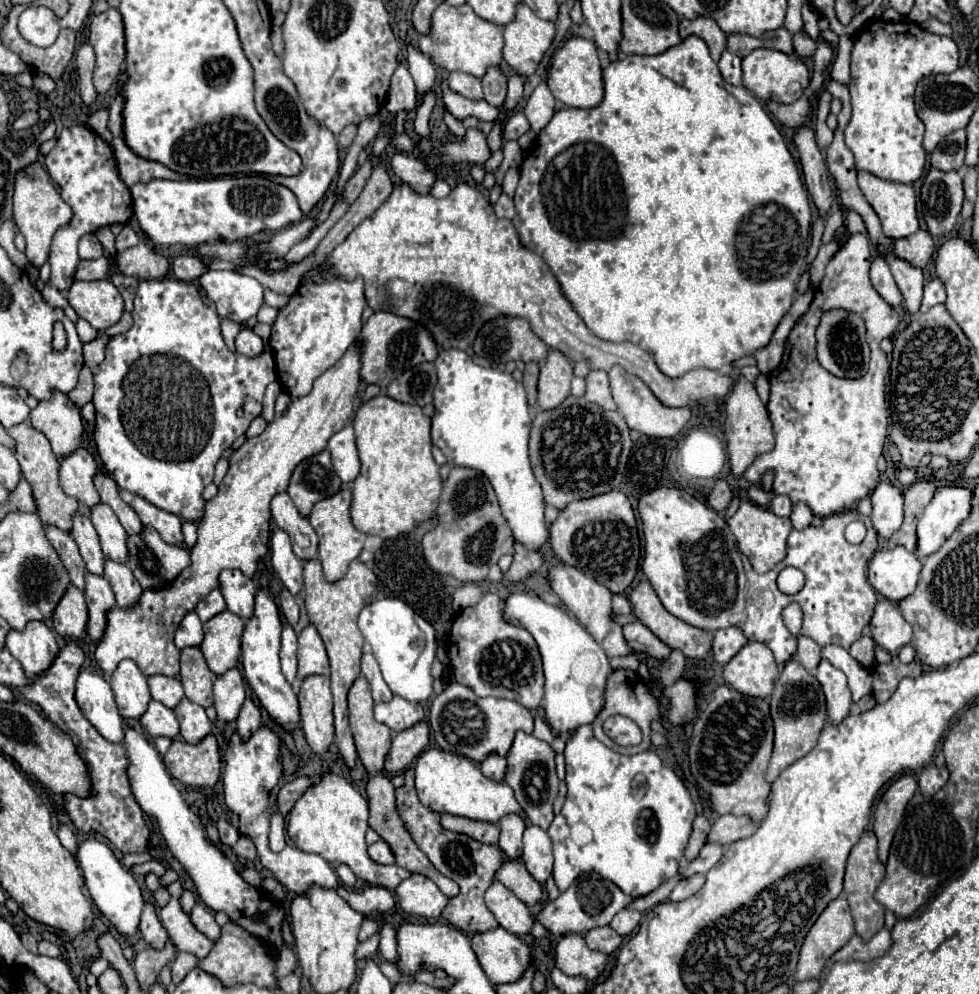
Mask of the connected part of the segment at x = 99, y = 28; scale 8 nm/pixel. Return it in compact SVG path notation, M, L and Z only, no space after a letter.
M110 8L90 22L90 44L96 52L96 70L94 70L94 86L100 96L104 96L120 68L126 60L126 36L124 22L116 8Z

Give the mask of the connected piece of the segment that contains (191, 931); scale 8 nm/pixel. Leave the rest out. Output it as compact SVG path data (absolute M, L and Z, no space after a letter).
M180 880L172 882L168 886L168 892L172 894L172 900L168 902L168 906L164 906L160 910L160 920L164 924L164 928L170 934L170 940L176 944L176 948L180 952L190 952L194 954L198 960L206 958L208 952L212 950L214 942L208 940L202 932L196 930L196 926L192 924L190 916L184 914L184 910L180 908L180 892L182 892L182 883Z

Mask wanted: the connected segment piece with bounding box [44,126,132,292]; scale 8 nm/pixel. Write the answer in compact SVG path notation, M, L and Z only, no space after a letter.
M88 126L64 128L58 136L56 148L46 156L44 164L50 178L60 186L62 200L74 210L72 222L54 234L48 258L48 264L52 266L50 284L56 286L60 292L64 292L74 284L74 274L80 262L78 240L84 234L96 232L102 226L110 226L114 222L126 224L132 216L132 196L128 186L118 176L110 144L104 142Z

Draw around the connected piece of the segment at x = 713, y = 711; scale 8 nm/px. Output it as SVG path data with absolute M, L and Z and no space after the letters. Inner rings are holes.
M726 684L714 690L708 706L694 720L688 760L696 784L708 794L716 814L748 816L754 824L764 820L768 814L766 798L770 792L764 772L772 754L772 738L774 730L766 700L744 696Z

